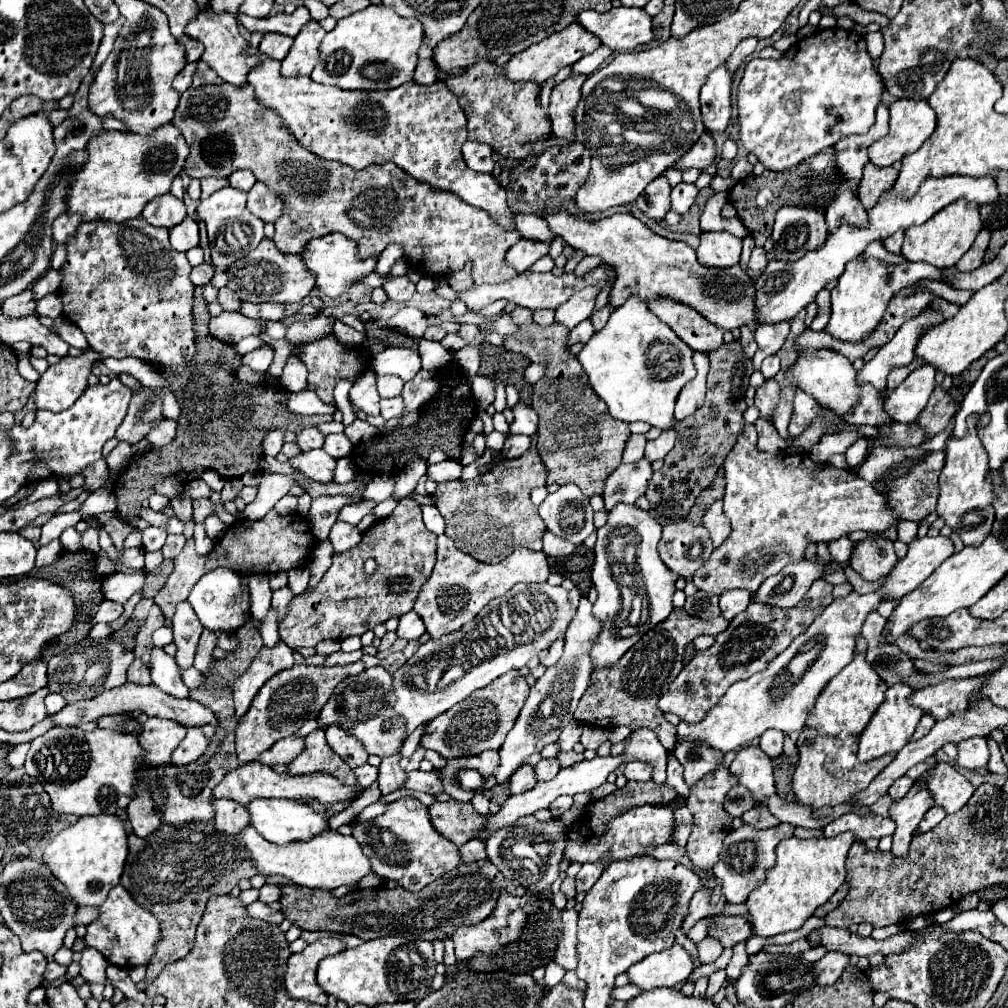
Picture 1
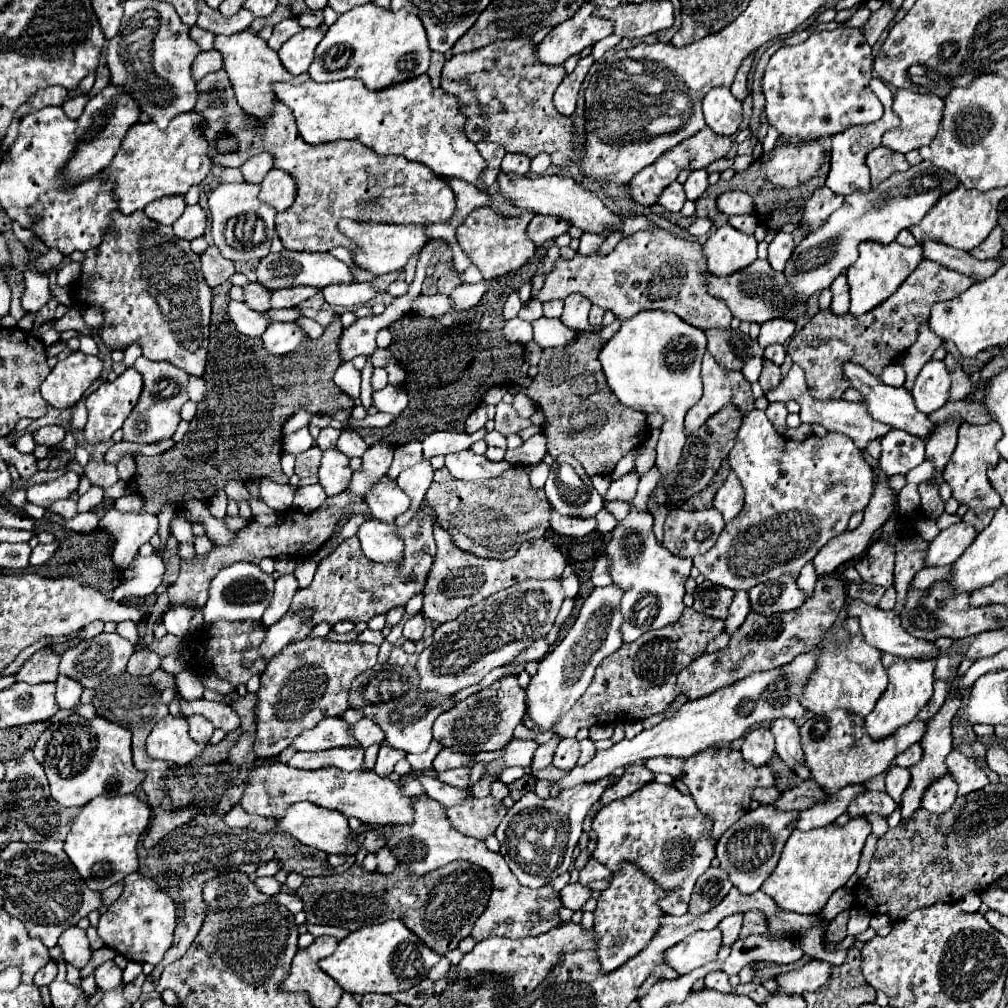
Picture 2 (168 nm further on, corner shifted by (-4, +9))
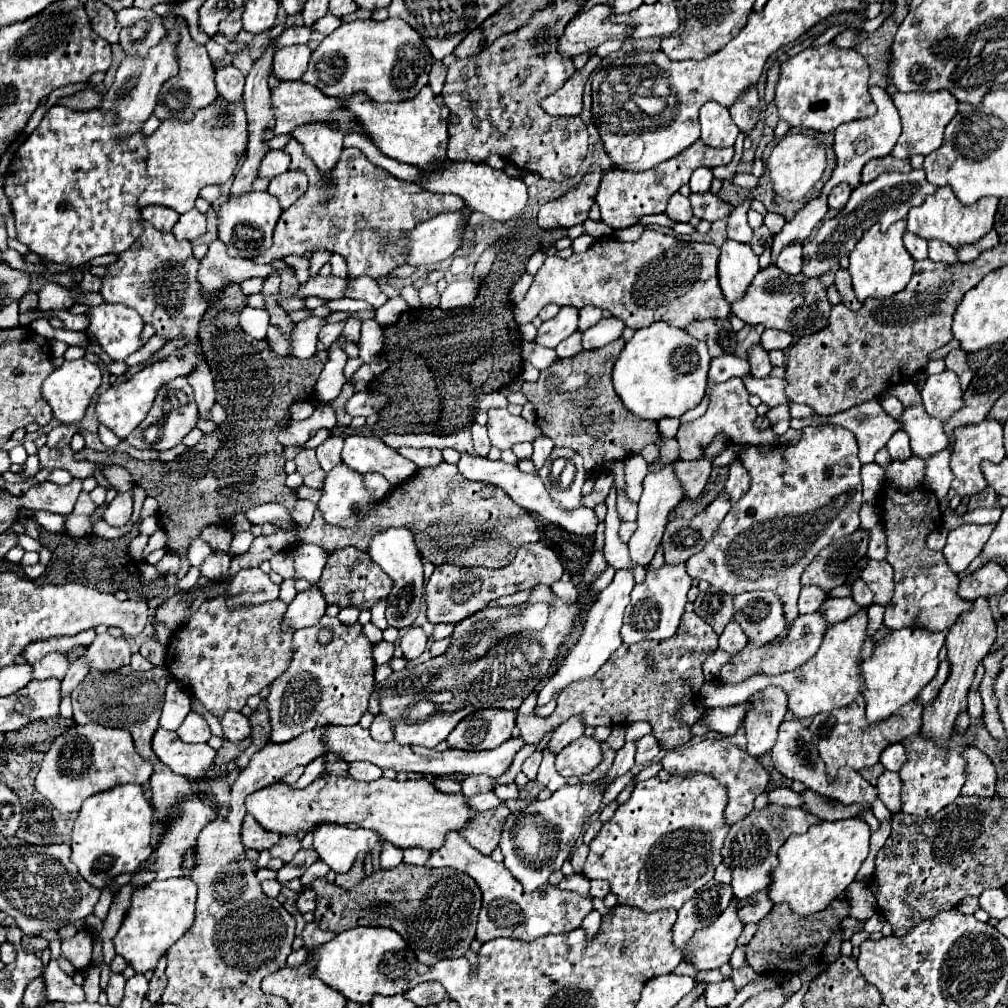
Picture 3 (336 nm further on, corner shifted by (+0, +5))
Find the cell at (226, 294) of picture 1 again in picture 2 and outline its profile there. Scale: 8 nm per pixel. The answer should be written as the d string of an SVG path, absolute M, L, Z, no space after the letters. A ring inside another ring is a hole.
M248 282L246 286L242 286L244 290L244 304L248 304L252 310L264 312L270 308L270 292L266 288L262 288L256 282Z

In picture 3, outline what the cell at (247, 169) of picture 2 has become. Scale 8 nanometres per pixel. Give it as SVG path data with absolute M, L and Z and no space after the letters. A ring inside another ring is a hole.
M270 150L260 164L260 176L274 178L278 174L288 172L288 168L290 168L290 156L282 150Z

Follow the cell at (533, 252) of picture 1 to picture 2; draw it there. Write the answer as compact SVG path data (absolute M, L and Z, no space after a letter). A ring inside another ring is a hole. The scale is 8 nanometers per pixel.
M536 214L536 216L532 218L532 222L528 224L528 238L530 238L532 244L536 244L536 248L538 248L538 246L546 244L548 240L554 240L554 238L562 236L568 228L570 228L570 224L564 222L564 220Z

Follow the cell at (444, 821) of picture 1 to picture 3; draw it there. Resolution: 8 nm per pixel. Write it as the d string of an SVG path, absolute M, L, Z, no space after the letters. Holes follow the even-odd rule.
M500 806L496 810L476 812L470 820L470 824L460 832L476 850L490 856L492 850L498 848L502 828L506 818L510 816L510 810L506 806Z

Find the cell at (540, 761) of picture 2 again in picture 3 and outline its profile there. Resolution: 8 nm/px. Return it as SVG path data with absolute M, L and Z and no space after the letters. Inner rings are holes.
M580 716L572 718L572 720L566 720L564 724L560 724L560 726L554 730L554 734L552 734L550 742L548 742L548 748L550 748L554 754L558 754L558 752L560 752L562 748L566 748L572 740L580 738L580 736L584 734L584 728L586 728L586 724L584 724L584 720L580 720Z

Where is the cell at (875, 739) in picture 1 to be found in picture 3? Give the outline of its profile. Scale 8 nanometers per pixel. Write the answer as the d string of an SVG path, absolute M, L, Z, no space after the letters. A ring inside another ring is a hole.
M924 628L890 630L880 642L874 644L872 656L862 660L864 696L868 722L880 722L894 714L906 702L912 702L918 692L934 678L938 670L938 652L944 646L948 632L928 632Z

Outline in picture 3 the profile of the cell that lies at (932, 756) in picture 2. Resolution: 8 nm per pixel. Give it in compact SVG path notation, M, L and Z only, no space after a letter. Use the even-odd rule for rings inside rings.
M984 598L974 600L972 612L960 616L960 620L956 620L956 624L950 628L948 638L946 638L948 662L952 666L950 678L940 688L936 700L932 704L926 704L924 706L922 732L926 736L930 736L936 744L946 744L948 742L948 738L952 734L952 728L954 728L954 722L956 722L956 716L966 710L966 694L968 694L970 684L974 680L974 670L982 662L982 658L990 652L994 640L996 640L996 622L992 618L988 600L984 600Z

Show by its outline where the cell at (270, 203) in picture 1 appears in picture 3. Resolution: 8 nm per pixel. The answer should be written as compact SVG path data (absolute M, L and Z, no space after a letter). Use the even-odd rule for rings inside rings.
M288 170L272 178L270 188L268 188L268 192L278 198L284 210L290 208L306 190L308 190L308 176L300 170Z

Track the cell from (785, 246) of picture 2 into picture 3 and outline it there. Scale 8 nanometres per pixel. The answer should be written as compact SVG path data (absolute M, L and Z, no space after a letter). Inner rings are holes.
M790 244L780 252L776 266L786 274L800 274L802 272L802 246Z

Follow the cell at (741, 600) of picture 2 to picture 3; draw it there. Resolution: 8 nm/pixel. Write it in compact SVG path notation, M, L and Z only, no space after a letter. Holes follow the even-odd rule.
M732 620L732 622L724 628L724 632L722 632L722 636L720 636L720 650L724 650L724 652L728 652L730 656L734 656L734 654L740 652L746 644L748 644L748 638L744 636L744 632L742 632L742 628L736 624L736 620Z

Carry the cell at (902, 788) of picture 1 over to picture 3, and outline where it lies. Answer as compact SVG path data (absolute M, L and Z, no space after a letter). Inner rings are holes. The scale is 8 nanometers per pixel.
M884 770L882 776L878 778L878 784L876 784L878 798L886 804L886 808L892 814L900 812L900 788L902 788L902 780L898 778L898 772Z

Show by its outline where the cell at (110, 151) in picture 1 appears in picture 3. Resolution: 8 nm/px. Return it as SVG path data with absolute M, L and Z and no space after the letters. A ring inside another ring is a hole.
M244 100L210 104L196 112L194 120L164 120L160 128L146 138L150 184L138 206L162 204L180 214L194 208L200 190L208 184L224 184L236 170L248 144L248 118Z

